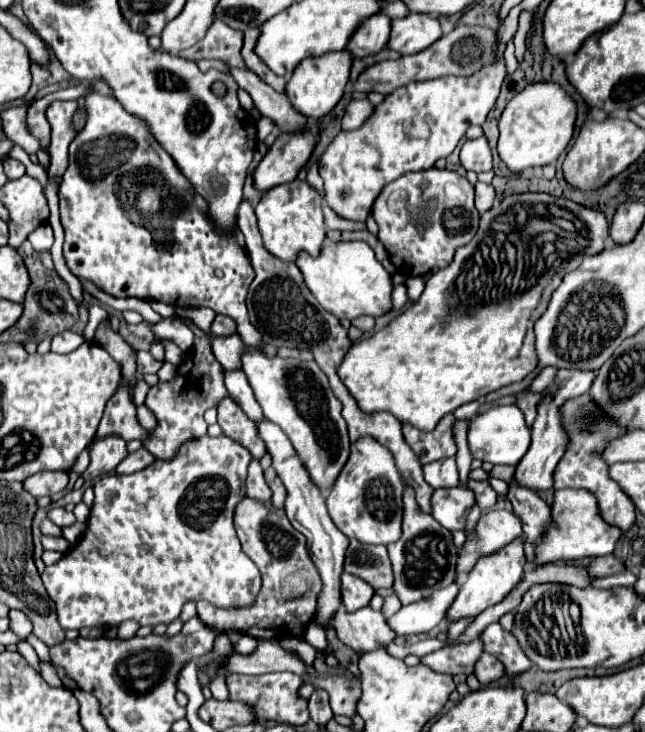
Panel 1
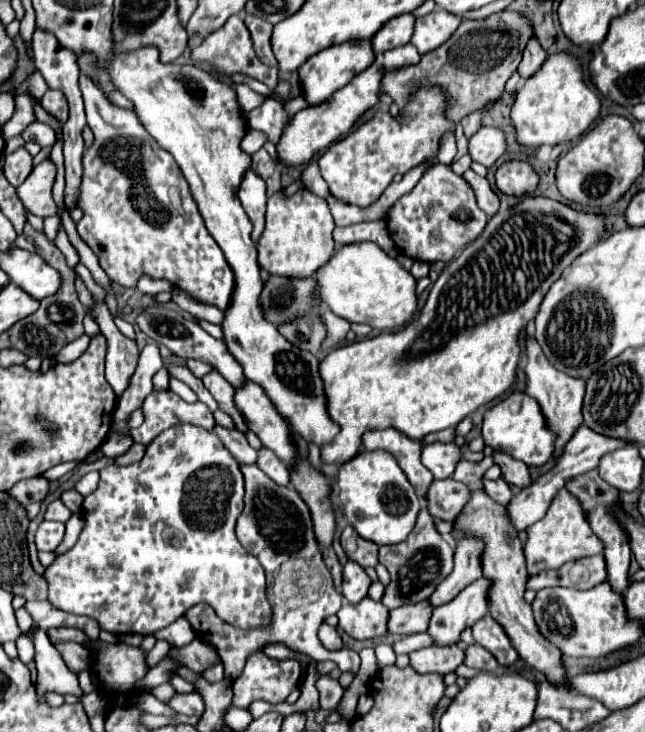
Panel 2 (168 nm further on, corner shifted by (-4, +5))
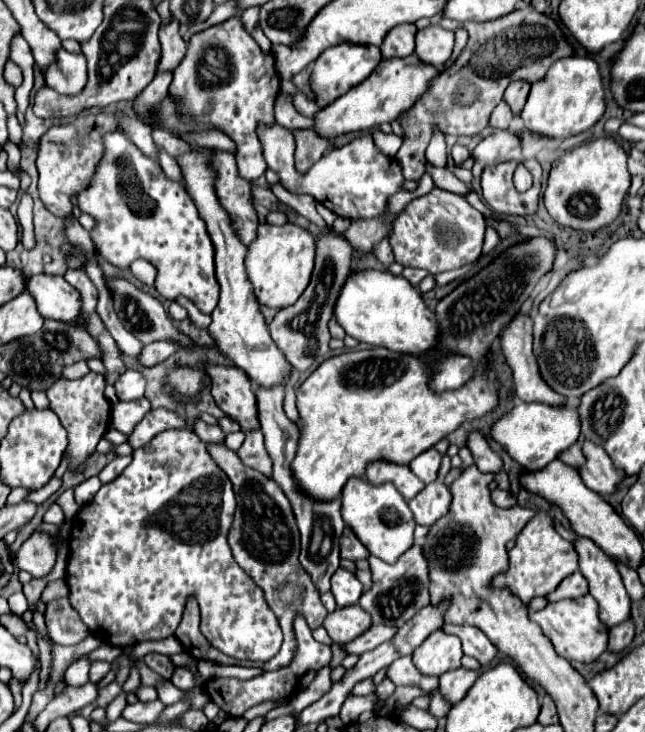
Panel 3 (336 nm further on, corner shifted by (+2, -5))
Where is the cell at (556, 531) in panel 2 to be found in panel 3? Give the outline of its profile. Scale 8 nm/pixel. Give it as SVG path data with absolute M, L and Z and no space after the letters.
M539 512L517 536L515 548L509 550L509 568L507 572L501 572L501 576L495 576L491 580L493 588L509 588L523 604L529 604L533 596L547 596L547 592L553 592L557 584L577 570L579 556L573 548L573 544L567 544L555 528L553 528L553 516L549 512Z

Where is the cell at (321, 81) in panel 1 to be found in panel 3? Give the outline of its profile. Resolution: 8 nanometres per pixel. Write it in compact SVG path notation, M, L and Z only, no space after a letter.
M337 44L321 52L321 56L313 64L311 74L311 90L321 106L333 104L341 94L345 94L355 84L363 82L379 64L381 50L377 46L361 46L361 44Z

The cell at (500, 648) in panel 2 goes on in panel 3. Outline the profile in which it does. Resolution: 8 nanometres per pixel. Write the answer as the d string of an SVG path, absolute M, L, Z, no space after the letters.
M445 624L445 632L459 636L461 642L463 642L463 654L477 658L483 666L489 666L493 662L493 658L497 656L495 646L475 626L453 626L453 624Z

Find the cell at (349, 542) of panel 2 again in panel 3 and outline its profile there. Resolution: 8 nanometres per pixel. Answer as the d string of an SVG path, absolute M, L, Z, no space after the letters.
M345 528L343 536L341 536L341 558L347 558L347 560L365 560L367 556L369 556L367 548L363 548L363 544L357 540L353 530Z

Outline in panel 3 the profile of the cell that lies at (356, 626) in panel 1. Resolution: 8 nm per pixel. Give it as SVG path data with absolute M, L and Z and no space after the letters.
M357 604L337 608L323 620L323 628L331 636L331 640L339 644L345 640L353 640L355 636L361 636L369 626L371 618L367 618L367 612L363 612L363 608L359 608Z

